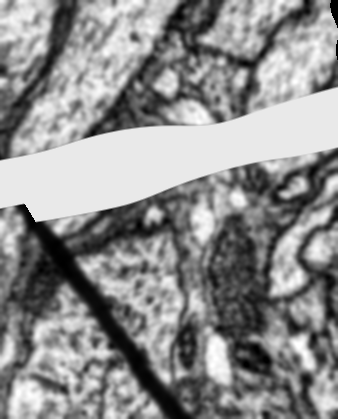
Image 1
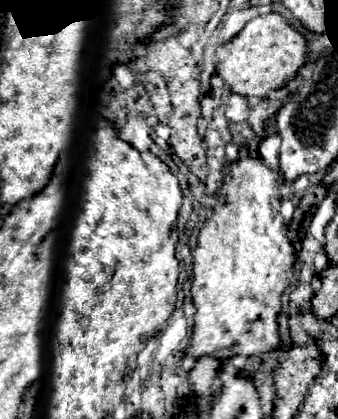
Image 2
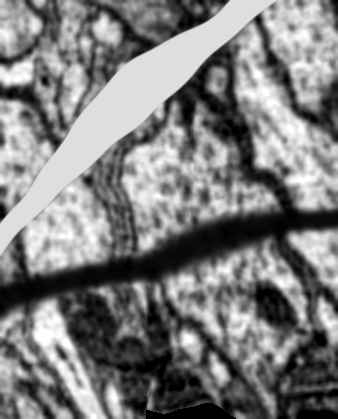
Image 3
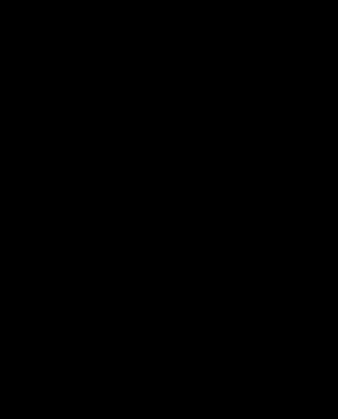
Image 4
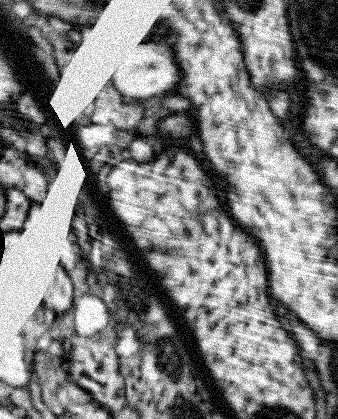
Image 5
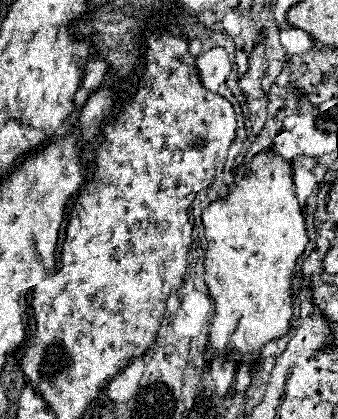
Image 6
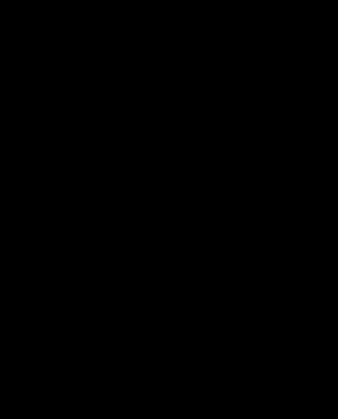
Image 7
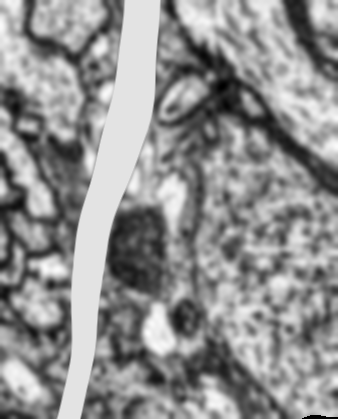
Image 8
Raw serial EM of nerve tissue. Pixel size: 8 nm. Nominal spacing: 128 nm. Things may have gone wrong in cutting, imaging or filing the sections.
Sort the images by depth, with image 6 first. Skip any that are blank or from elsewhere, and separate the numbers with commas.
6, 2, 3, 5, 8, 1

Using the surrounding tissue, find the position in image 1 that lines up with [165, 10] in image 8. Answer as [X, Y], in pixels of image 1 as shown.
[177, 17]

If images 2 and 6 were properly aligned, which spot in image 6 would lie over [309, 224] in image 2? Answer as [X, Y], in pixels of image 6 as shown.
[327, 194]

